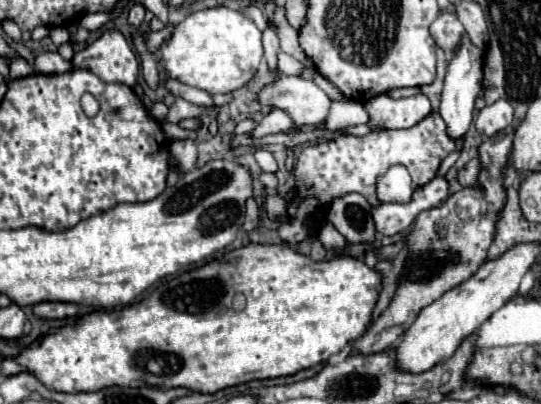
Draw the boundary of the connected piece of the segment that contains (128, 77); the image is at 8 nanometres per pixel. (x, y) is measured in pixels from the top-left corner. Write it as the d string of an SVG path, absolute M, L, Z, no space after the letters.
M103 31L97 41L73 55L71 65L91 71L105 83L121 83L131 89L139 77L139 61L119 31Z

